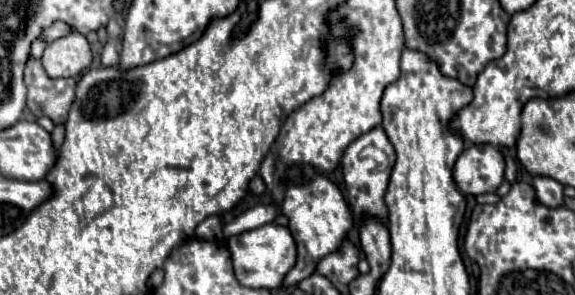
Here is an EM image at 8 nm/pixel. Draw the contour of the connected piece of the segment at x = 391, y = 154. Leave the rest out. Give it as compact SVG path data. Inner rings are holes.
M375 127L371 129L369 133L363 133L361 137L357 137L345 151L343 155L343 175L345 175L345 185L347 185L347 203L353 211L353 215L361 221L361 219L367 219L367 217L375 217L379 219L381 223L387 225L387 207L385 207L385 201L383 201L383 195L387 191L387 183L389 183L389 175L391 175L391 167L395 163L395 149L393 145L389 143L383 127ZM367 145L373 145L377 149L381 149L387 159L389 159L389 167L387 169L375 169L375 161L373 159L361 159L361 151L367 147Z

